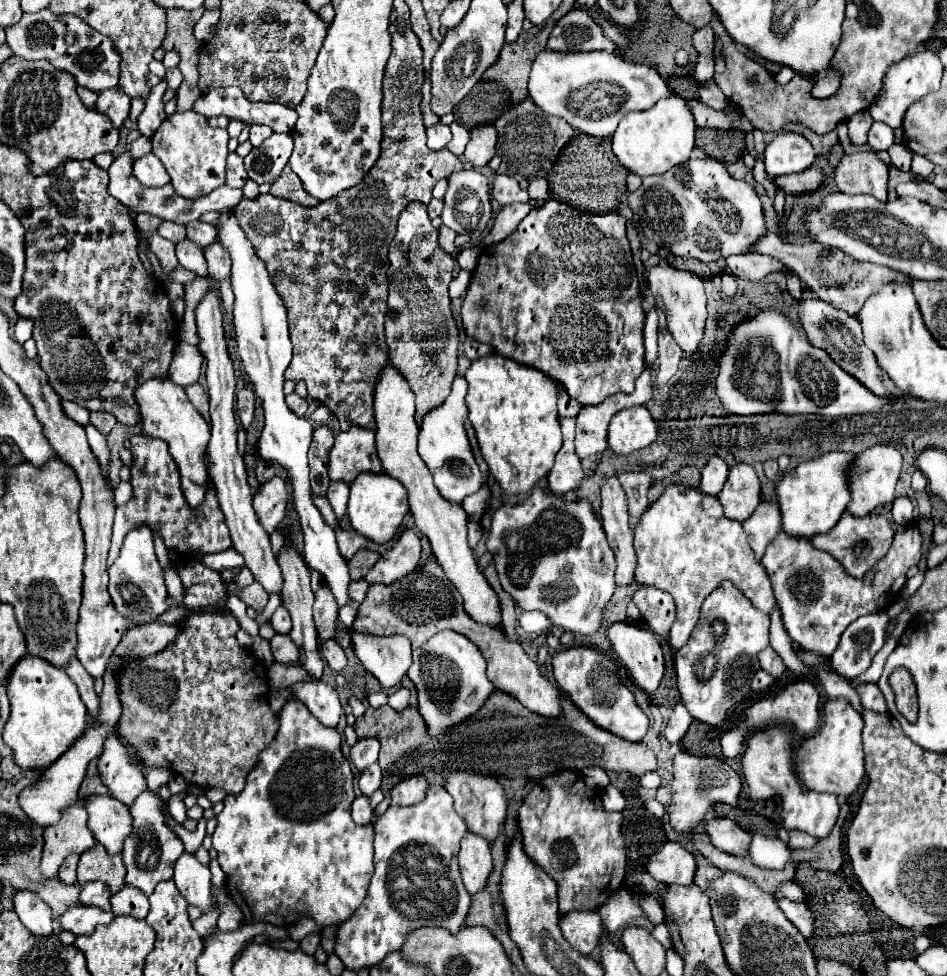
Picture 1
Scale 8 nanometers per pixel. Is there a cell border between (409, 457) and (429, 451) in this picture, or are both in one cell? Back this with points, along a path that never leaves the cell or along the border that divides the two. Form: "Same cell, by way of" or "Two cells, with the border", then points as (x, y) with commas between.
Two cells, with the border (420, 429), (418, 435), (419, 456), (421, 456), (427, 468), (431, 471), (435, 486), (439, 489), (441, 496), (449, 500), (449, 502), (461, 503)

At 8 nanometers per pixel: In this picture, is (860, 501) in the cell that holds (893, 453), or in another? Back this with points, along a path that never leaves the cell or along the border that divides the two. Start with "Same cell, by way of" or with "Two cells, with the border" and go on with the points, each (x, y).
Same cell, by way of (871, 481), (864, 504)

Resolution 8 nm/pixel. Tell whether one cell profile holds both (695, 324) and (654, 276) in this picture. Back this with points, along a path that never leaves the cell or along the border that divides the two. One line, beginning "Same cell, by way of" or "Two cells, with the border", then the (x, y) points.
Same cell, by way of (692, 296)

